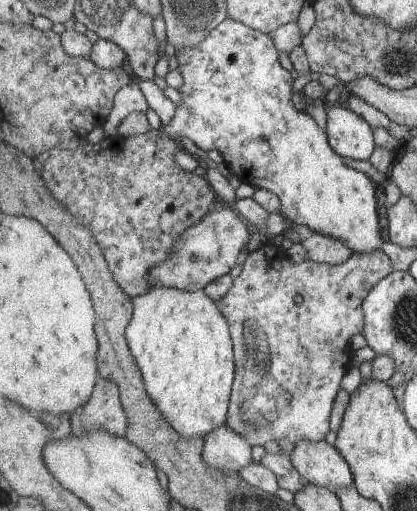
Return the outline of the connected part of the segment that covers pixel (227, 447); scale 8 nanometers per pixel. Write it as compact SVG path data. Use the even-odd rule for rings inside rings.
M226 423L206 437L202 455L213 468L226 474L240 474L241 469L250 467L252 446Z

